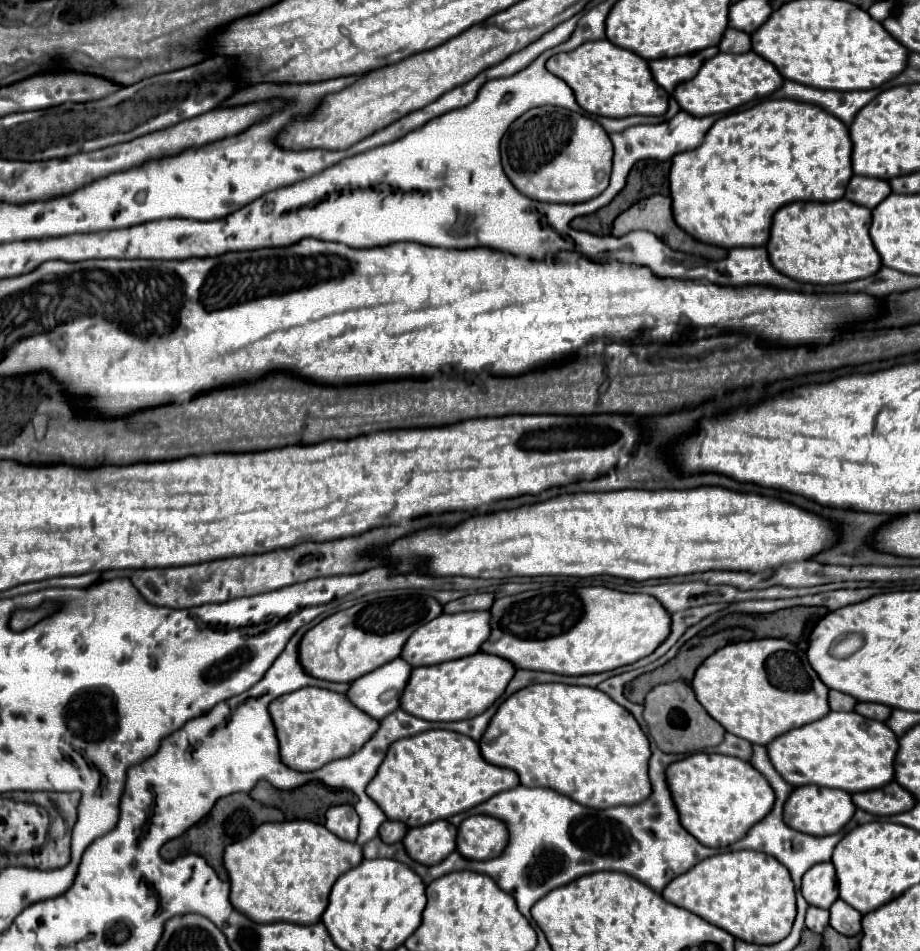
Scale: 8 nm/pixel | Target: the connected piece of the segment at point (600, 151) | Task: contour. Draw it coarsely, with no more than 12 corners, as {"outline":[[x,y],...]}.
{"outline":[[529,109],[501,141],[525,197],[579,203],[609,185],[597,121]]}

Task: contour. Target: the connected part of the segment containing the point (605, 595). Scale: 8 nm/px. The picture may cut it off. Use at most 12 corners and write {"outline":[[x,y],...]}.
{"outline":[[551,585],[495,599],[483,653],[611,671],[671,631],[657,599]]}

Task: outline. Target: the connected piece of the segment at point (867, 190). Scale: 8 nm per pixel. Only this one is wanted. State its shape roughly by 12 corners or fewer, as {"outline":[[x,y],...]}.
{"outline":[[853,175],[845,199],[867,209],[891,193],[883,179]]}

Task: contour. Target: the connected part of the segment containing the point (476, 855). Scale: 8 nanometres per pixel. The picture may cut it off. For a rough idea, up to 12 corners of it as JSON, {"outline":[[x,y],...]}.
{"outline":[[467,817],[457,829],[457,851],[493,859],[507,845],[503,821]]}

